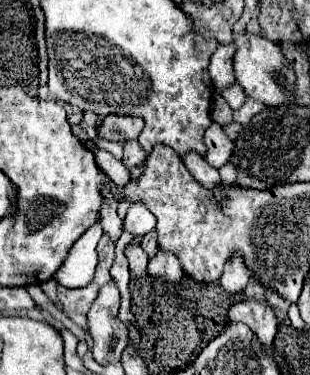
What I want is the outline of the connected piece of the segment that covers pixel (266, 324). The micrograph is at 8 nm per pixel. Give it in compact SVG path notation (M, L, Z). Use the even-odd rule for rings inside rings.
M257 299L235 303L229 309L229 321L247 323L265 347L273 343L279 325L275 309L267 301L257 301Z

